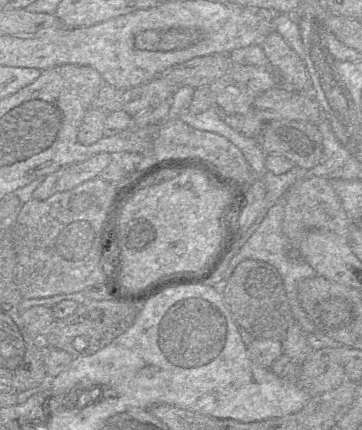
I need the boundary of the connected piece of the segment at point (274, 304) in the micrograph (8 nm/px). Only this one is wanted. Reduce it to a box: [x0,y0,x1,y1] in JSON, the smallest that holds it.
[222,259,296,342]

